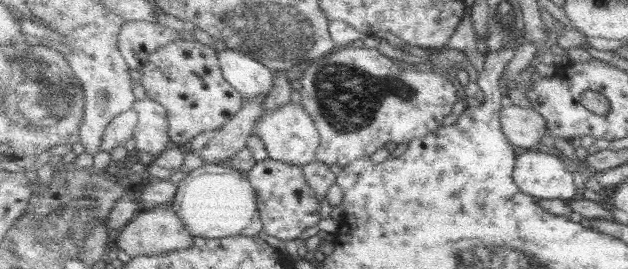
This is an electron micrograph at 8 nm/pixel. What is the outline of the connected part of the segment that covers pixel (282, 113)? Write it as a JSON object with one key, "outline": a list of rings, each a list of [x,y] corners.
{"outline":[[[289,102],[270,112],[265,112],[256,123],[256,133],[266,145],[270,157],[296,166],[304,166],[316,161],[316,151],[320,147],[321,136],[312,115],[301,103]]]}

